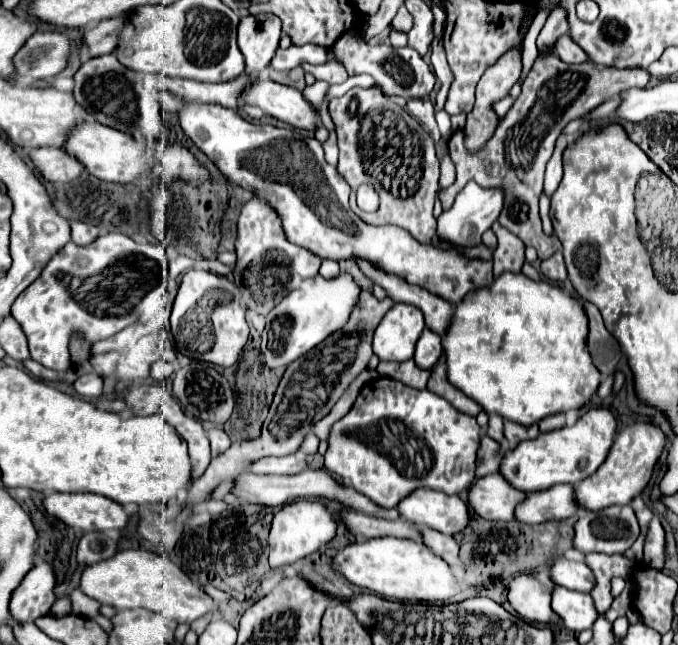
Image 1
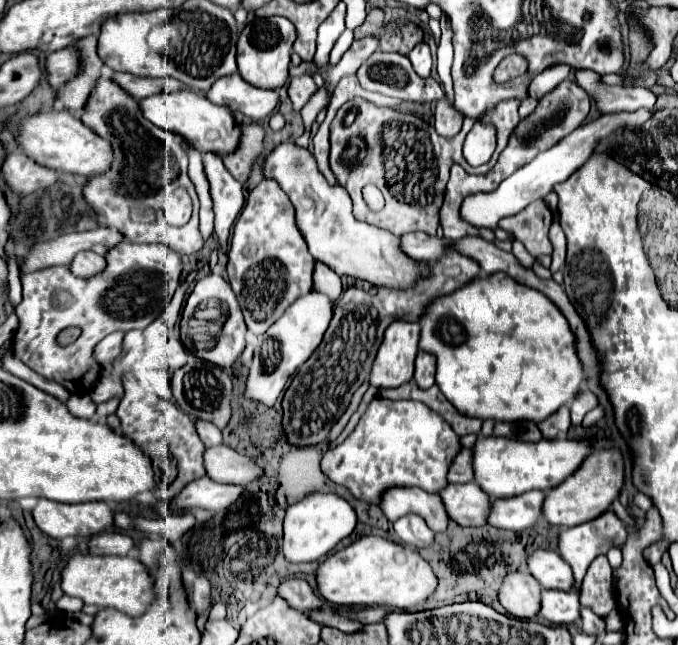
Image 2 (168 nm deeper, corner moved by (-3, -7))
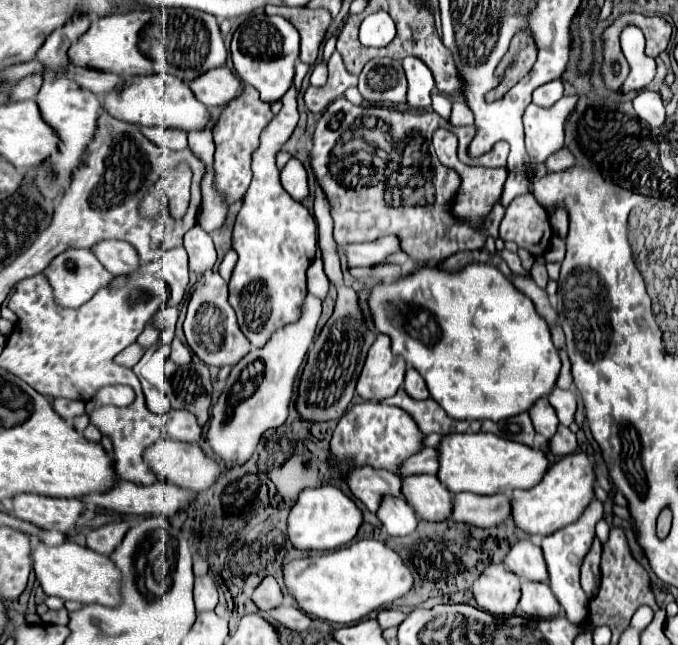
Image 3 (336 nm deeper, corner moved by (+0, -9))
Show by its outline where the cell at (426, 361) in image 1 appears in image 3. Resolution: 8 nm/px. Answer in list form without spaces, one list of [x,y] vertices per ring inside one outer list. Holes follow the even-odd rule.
[[[413,367],[407,369],[405,375],[405,391],[413,397],[413,399],[427,399],[429,397],[429,389],[423,381],[423,377],[419,375],[419,371],[415,371]]]

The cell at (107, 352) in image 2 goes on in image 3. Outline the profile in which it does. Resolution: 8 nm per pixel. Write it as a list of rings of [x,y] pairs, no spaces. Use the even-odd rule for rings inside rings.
[[[133,343],[133,345],[125,347],[125,349],[115,357],[115,363],[117,363],[117,365],[123,365],[123,367],[133,367],[133,365],[141,359],[141,355],[143,355],[143,349],[141,349],[137,343]]]

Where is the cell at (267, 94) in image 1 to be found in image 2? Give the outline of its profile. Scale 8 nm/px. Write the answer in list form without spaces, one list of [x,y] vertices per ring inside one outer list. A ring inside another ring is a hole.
[[[232,73],[230,77],[218,79],[206,91],[206,99],[216,105],[228,107],[232,113],[246,115],[252,121],[262,121],[274,111],[280,95],[278,91],[258,89],[246,83],[238,73]]]

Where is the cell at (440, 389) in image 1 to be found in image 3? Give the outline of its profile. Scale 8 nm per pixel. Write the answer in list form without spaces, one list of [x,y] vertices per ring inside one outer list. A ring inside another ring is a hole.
[[[403,387],[393,397],[383,399],[381,403],[383,405],[397,405],[397,407],[405,409],[415,419],[415,423],[419,425],[419,429],[425,435],[429,435],[429,433],[451,435],[451,433],[465,433],[469,429],[469,421],[451,419],[435,399],[431,399],[431,397],[425,401],[411,399]]]

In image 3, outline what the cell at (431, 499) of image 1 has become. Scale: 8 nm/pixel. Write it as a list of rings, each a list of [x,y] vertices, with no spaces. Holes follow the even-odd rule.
[[[373,467],[353,469],[347,477],[347,483],[351,487],[351,493],[371,513],[379,511],[383,497],[399,497],[407,501],[405,495],[401,493],[401,479],[395,475],[389,475],[389,471],[383,471],[383,469],[373,469]]]

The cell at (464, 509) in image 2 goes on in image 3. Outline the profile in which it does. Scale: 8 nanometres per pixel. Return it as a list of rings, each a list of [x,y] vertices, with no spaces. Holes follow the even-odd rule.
[[[409,475],[403,479],[403,495],[407,495],[413,511],[427,521],[445,521],[453,515],[453,493],[433,475]]]

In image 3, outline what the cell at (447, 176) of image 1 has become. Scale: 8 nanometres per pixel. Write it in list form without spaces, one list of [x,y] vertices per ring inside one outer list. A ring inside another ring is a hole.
[[[405,57],[403,69],[407,75],[409,91],[407,91],[407,103],[415,109],[431,107],[431,89],[433,89],[433,75],[429,67],[419,57]]]

